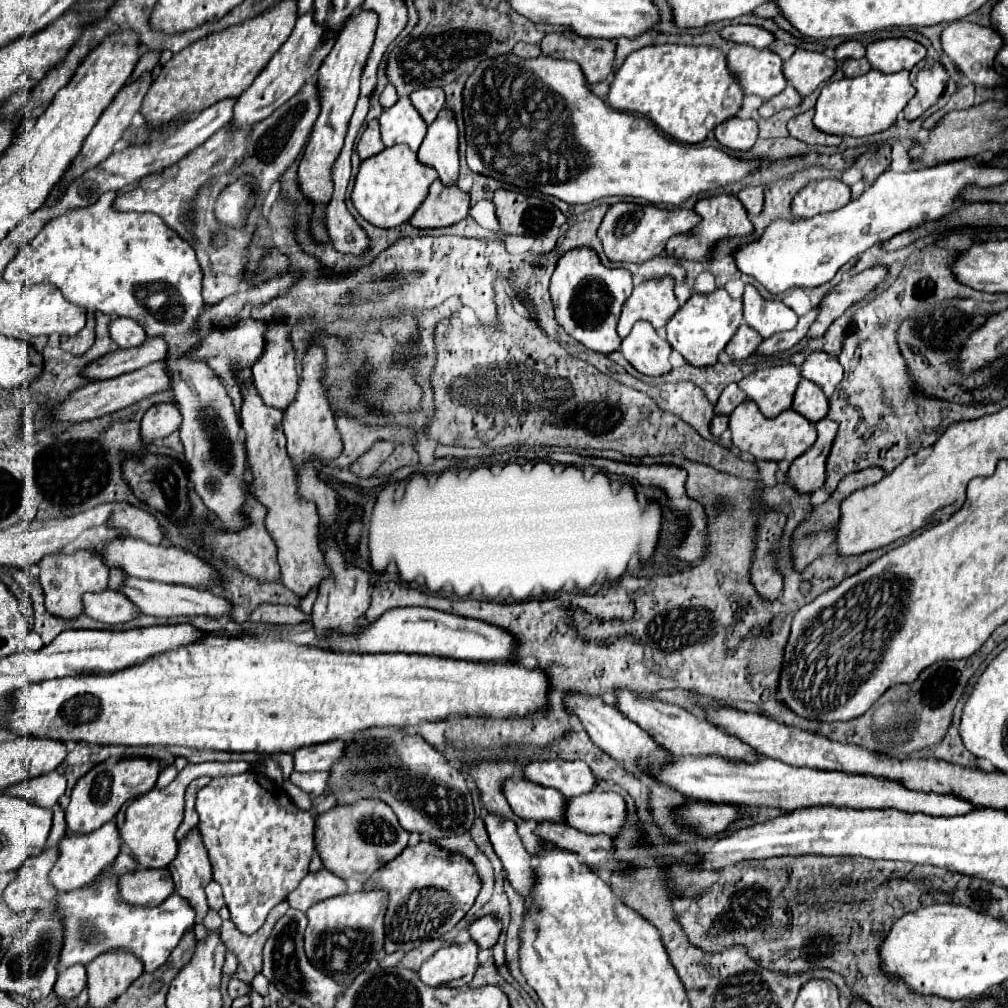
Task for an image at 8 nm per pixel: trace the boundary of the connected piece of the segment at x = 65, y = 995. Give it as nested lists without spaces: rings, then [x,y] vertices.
[[[78,964],[78,966],[70,966],[58,974],[54,992],[62,1000],[72,1000],[82,992],[84,986],[86,986],[86,968],[82,964]]]

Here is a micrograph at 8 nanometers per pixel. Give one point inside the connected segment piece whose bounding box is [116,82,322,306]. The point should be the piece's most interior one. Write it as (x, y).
(183, 194)

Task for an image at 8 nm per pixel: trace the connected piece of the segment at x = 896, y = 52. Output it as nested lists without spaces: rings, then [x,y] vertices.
[[[886,38],[866,46],[866,58],[880,72],[912,70],[926,56],[926,48],[910,38]]]

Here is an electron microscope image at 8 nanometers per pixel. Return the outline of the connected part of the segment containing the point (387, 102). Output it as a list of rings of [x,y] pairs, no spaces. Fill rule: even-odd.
[[[388,84],[388,86],[386,86],[386,90],[384,90],[384,92],[382,92],[382,96],[380,96],[380,104],[382,104],[384,108],[390,108],[390,106],[394,106],[394,104],[396,104],[396,100],[398,100],[396,86]]]

